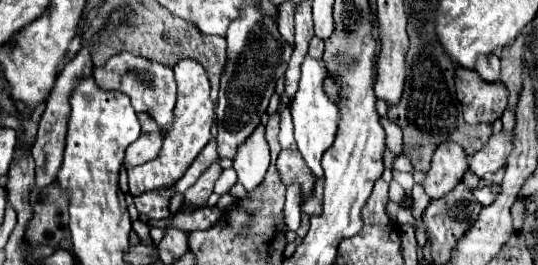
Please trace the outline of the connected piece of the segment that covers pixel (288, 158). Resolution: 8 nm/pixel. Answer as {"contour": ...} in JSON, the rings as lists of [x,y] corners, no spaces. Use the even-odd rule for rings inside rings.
{"contour":[[[281,151],[279,159],[277,159],[277,169],[279,175],[283,179],[285,185],[289,185],[291,181],[299,181],[303,187],[303,197],[309,193],[309,189],[313,187],[313,175],[305,169],[305,163],[301,161],[301,153],[299,151]]]}

